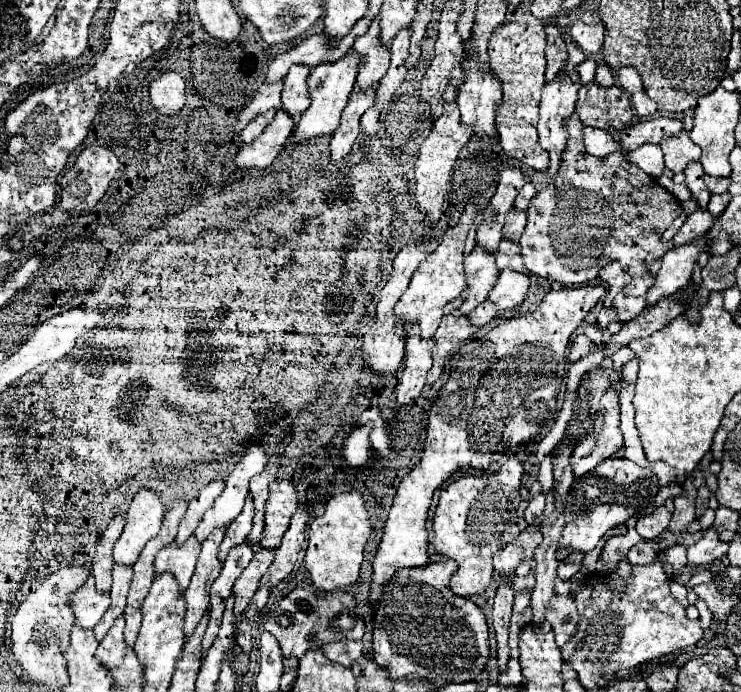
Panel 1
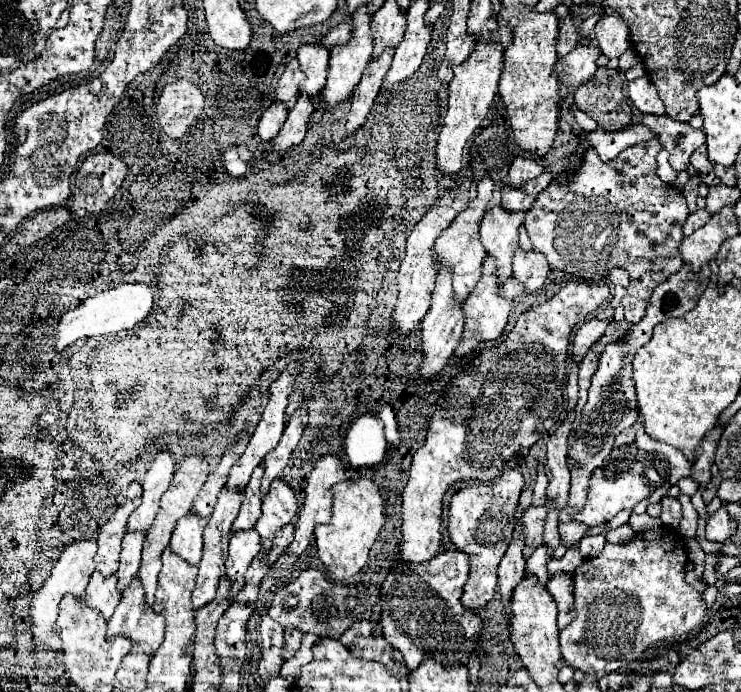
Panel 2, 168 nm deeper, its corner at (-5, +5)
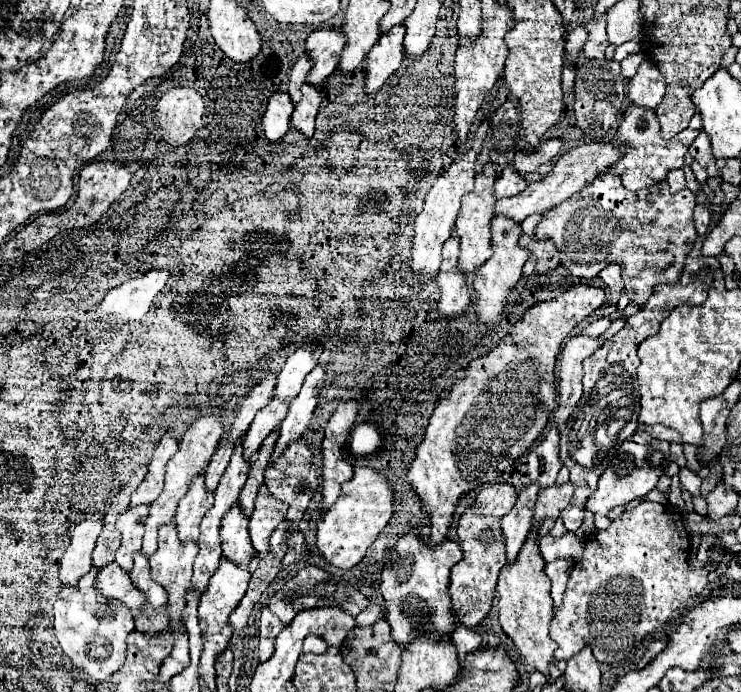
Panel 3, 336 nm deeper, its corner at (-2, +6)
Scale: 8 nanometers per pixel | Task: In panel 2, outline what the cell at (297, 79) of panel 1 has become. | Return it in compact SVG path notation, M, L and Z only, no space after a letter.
M303 44L299 48L299 64L305 72L305 80L301 84L301 90L305 90L309 96L319 94L325 88L327 82L327 66L329 66L329 48L321 44Z

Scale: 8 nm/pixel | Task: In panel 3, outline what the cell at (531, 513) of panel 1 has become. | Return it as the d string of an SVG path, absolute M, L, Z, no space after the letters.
M552 429L546 437L528 453L528 477L538 483L540 489L546 489L556 483L556 475L562 467L558 459L558 431Z

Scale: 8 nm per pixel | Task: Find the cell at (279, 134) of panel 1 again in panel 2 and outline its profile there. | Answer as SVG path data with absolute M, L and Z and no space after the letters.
M303 92L295 104L293 110L289 110L289 116L281 128L281 132L277 134L277 138L273 140L275 150L287 150L291 146L297 146L303 142L305 134L307 134L307 126L311 122L311 114L313 114L313 100Z

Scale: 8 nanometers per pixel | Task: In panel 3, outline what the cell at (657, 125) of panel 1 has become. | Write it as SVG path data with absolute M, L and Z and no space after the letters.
M582 143L566 153L560 155L560 159L554 163L554 169L542 177L540 181L528 185L520 195L508 197L508 199L498 199L496 207L494 207L494 215L506 215L508 219L514 219L514 223L522 223L526 217L534 215L534 213L544 213L552 207L556 207L558 203L562 203L564 199L568 199L570 195L582 191L582 187L586 183L590 183L596 175L598 169L606 169L612 167L612 163L616 163L622 157L622 147L614 147L614 143Z

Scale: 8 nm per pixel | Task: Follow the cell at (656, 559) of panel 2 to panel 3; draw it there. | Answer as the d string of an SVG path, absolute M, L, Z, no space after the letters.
M644 501L636 509L622 513L606 531L594 531L586 541L582 559L570 573L564 601L552 619L550 637L558 643L554 659L570 659L570 655L582 651L584 645L592 647L600 665L616 665L626 659L626 655L632 653L646 635L666 625L670 617L702 595L708 583L708 571L688 569L688 551L690 535L684 529L682 513L654 501Z

